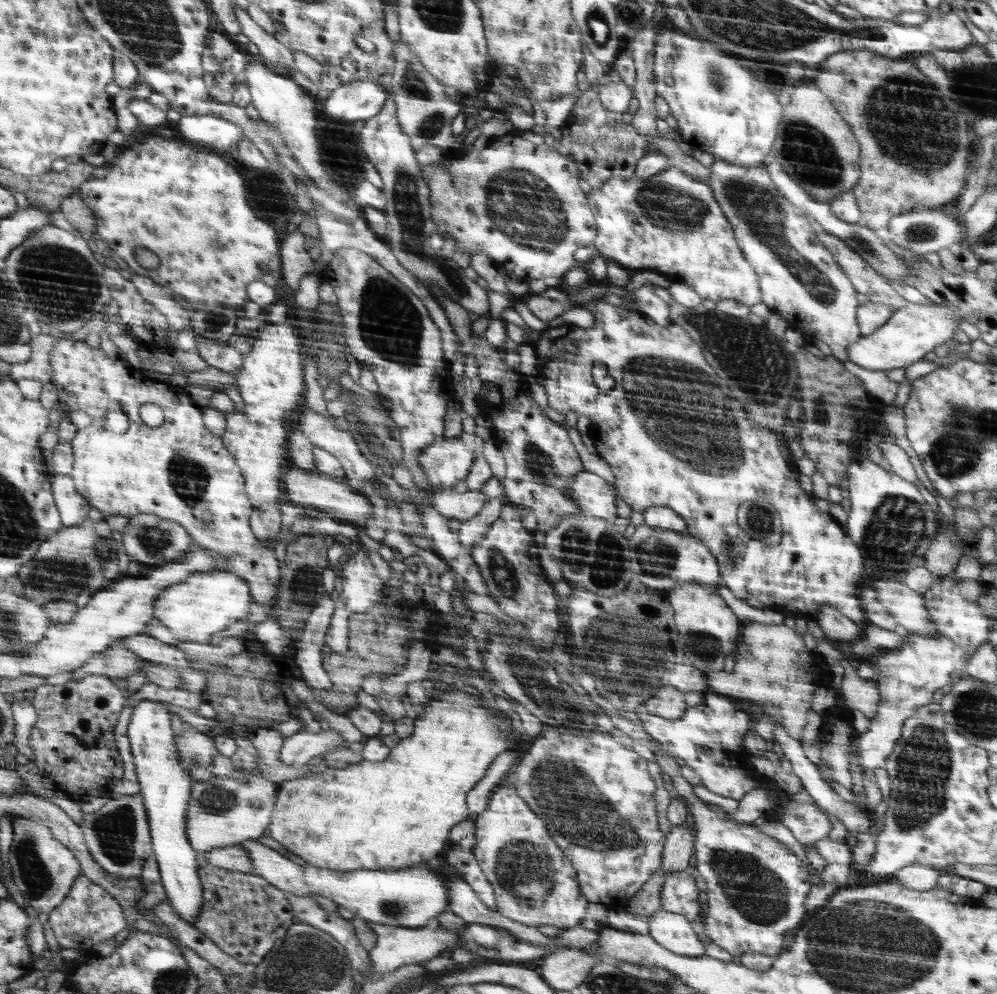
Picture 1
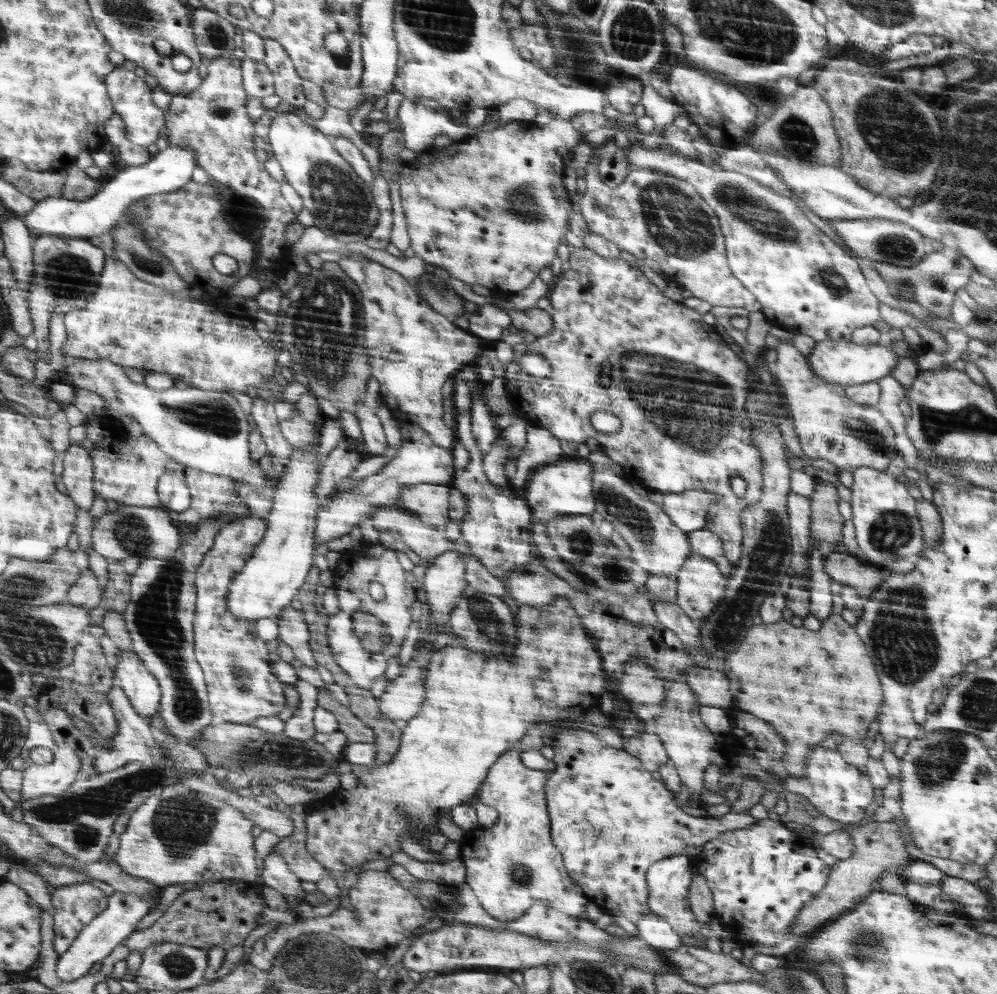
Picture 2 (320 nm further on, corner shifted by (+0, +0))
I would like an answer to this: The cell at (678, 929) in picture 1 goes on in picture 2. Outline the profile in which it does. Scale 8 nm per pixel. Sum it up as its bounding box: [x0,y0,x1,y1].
[637,912,682,949]

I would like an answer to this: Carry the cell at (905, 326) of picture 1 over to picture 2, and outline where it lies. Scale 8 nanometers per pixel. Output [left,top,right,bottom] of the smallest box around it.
[806,340,898,387]

